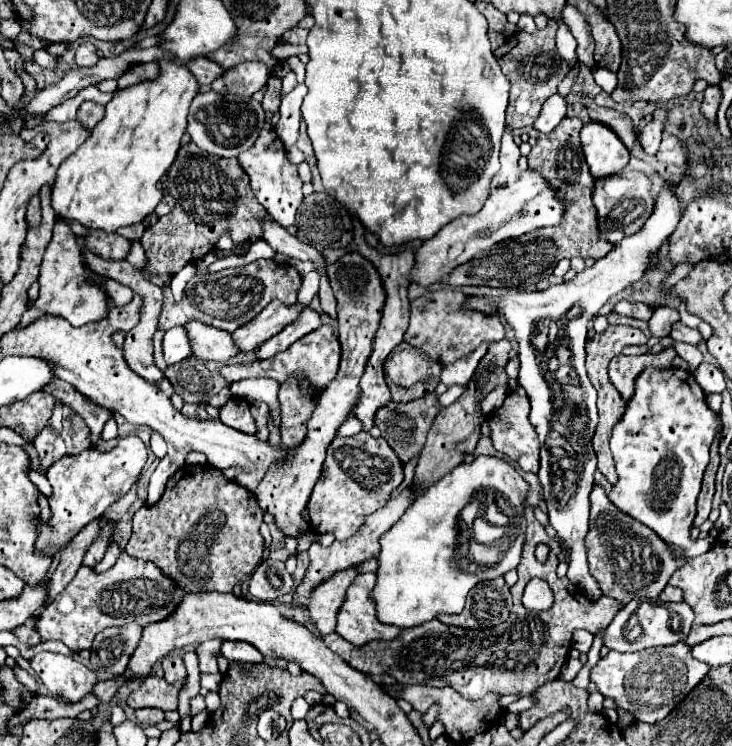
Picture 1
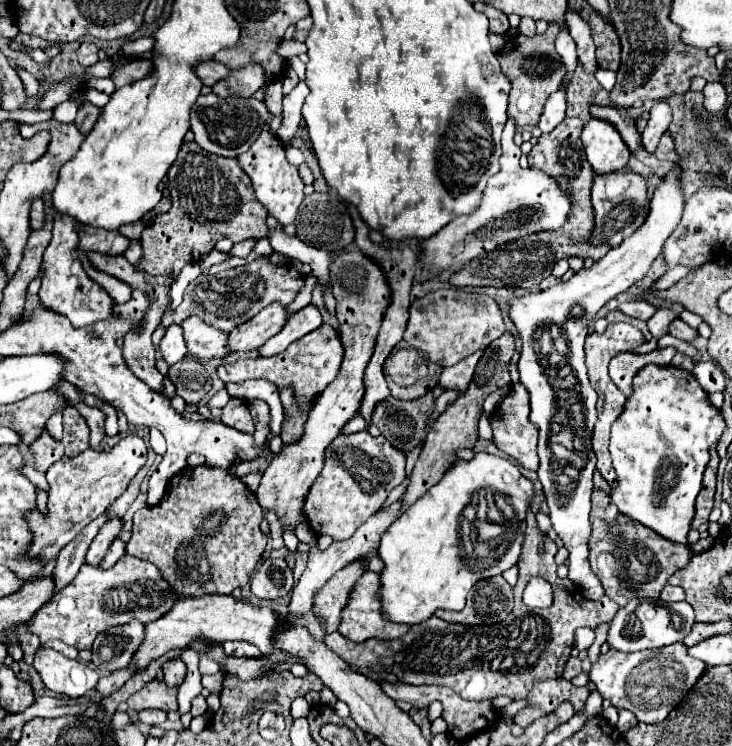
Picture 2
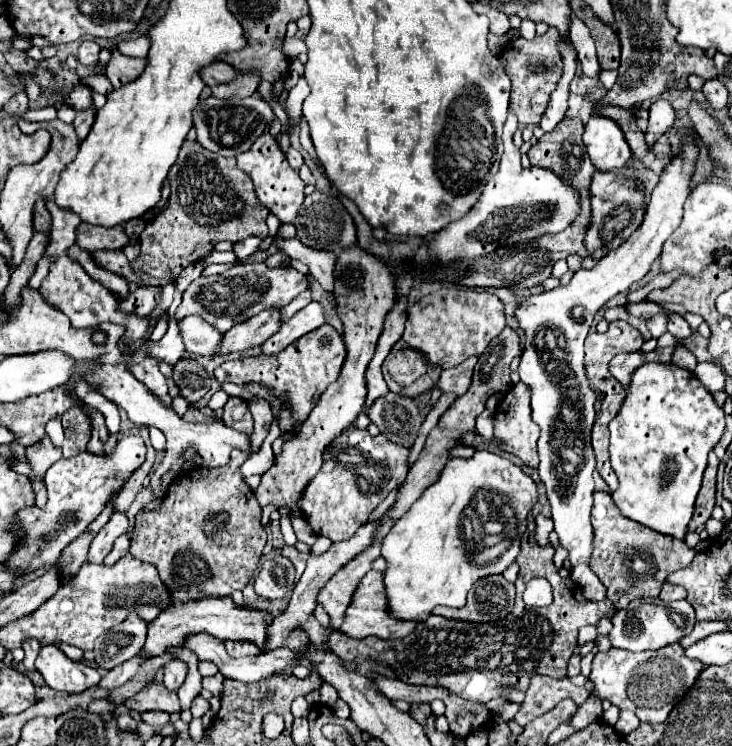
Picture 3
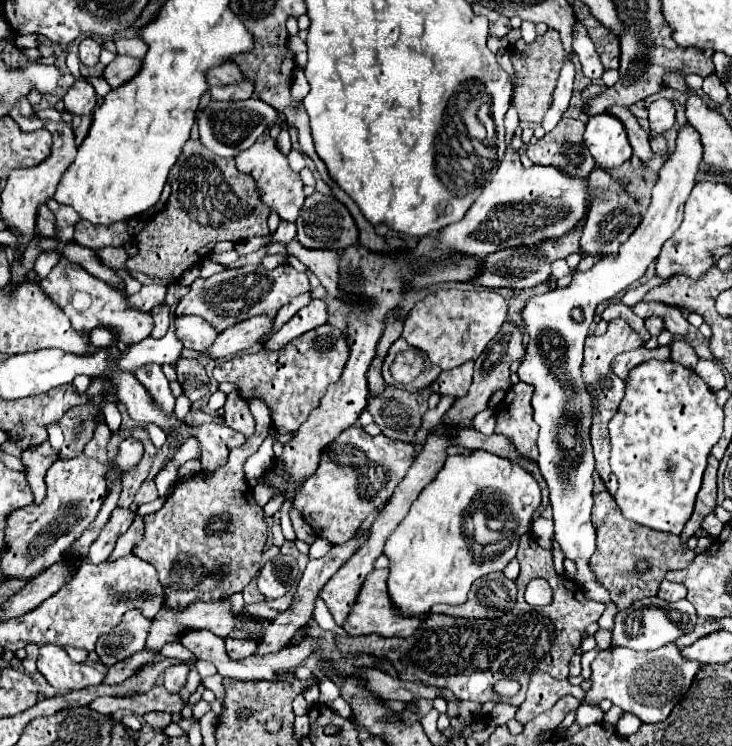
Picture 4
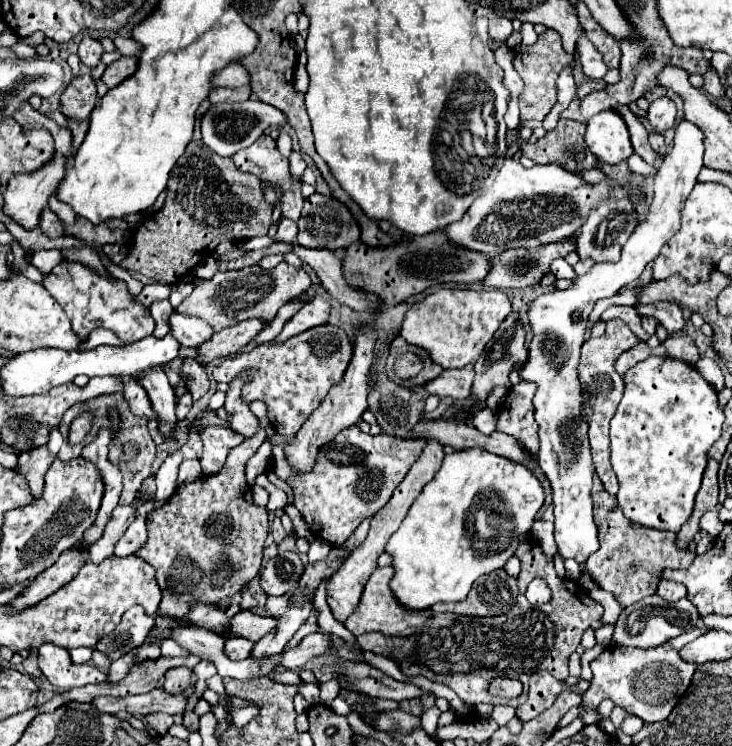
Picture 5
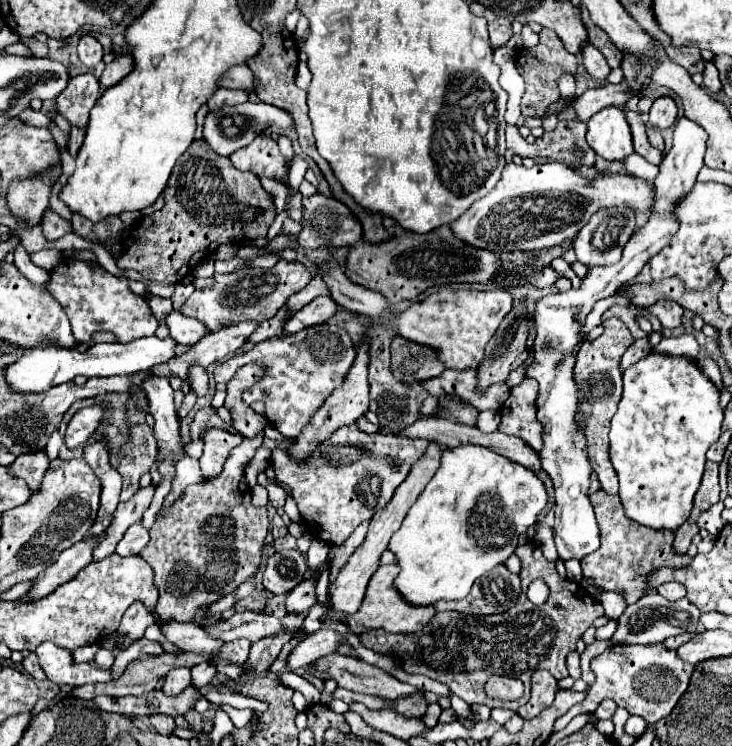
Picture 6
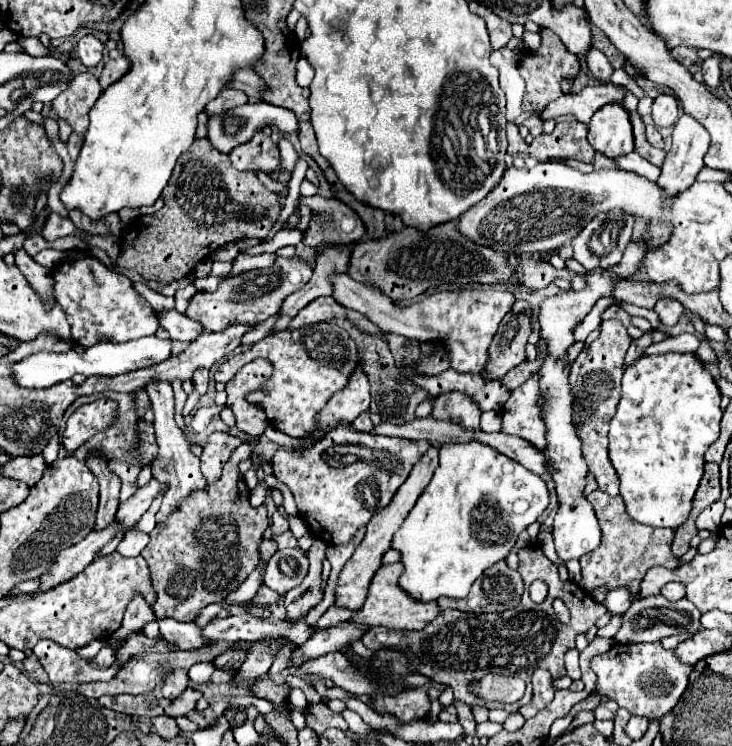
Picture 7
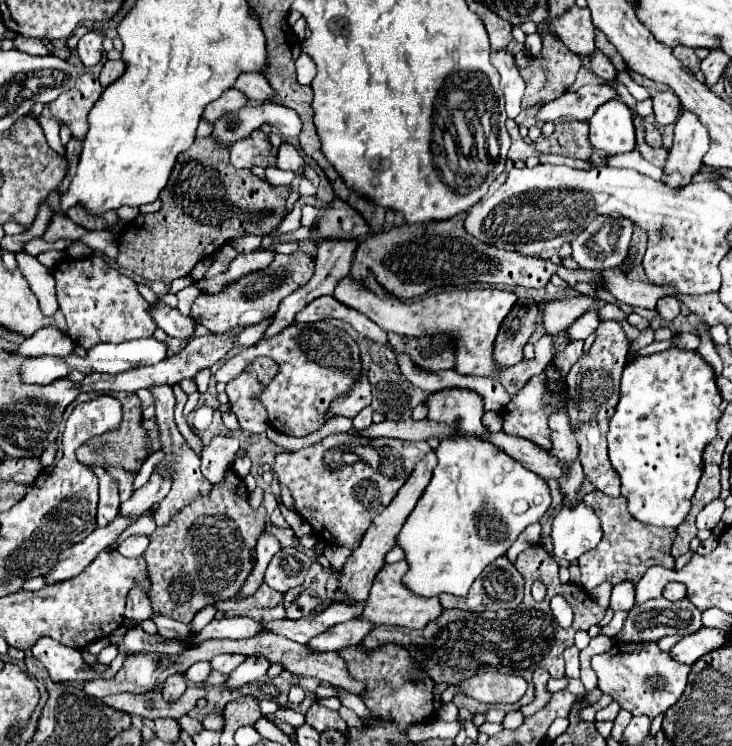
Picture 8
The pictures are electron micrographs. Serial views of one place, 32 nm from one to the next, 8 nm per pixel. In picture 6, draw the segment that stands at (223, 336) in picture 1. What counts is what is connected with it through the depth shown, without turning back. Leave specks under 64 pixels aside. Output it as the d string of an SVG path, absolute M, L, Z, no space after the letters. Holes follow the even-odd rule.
M172 310L166 318L164 318L168 330L170 330L170 336L176 340L176 342L182 342L186 346L192 346L196 344L204 334L208 334L206 326L196 320L196 318L188 318L176 310Z

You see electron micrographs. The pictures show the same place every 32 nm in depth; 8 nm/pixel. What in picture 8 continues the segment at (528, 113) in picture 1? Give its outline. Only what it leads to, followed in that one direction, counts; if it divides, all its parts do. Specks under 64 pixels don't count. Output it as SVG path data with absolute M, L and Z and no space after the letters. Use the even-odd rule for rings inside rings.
M546 36L544 38L544 48L542 48L542 58L532 58L528 70L522 72L522 78L526 82L526 92L522 98L522 108L530 108L536 104L546 104L554 98L558 98L560 94L564 94L576 80L576 75L582 66L580 56L572 54L558 38L554 36ZM544 68L548 72L544 72Z

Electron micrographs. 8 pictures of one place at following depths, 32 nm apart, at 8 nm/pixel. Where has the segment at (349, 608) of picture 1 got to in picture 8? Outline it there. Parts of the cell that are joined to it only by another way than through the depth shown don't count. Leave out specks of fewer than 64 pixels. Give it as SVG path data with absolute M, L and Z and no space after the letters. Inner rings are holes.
M400 560L396 564L386 564L374 580L370 596L366 600L366 608L364 608L360 618L370 620L372 624L406 626L406 628L424 628L428 622L436 620L442 614L442 606L440 606L438 596L424 598L424 596L418 596L416 592L408 590L408 586L404 586L404 582L402 582L402 576L406 572L408 572L408 562L404 562L404 560Z

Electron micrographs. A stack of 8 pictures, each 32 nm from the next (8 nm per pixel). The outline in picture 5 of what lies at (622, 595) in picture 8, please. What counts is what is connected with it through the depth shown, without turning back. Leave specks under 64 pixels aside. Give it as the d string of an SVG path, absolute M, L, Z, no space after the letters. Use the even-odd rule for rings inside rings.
M682 120L676 126L674 146L664 156L662 166L658 168L658 174L654 178L654 200L650 204L648 216L642 224L636 226L628 242L622 246L622 258L616 264L608 264L608 262L594 264L584 276L576 276L576 282L568 290L556 290L536 298L530 304L530 312L528 312L530 326L532 326L532 342L528 350L528 360L520 370L520 376L524 380L538 384L538 390L534 396L536 422L540 424L538 462L544 474L548 476L554 492L552 494L554 516L556 516L554 538L556 538L560 556L564 560L574 558L580 565L582 574L578 585L584 588L584 592L590 598L603 605L604 615L601 618L603 625L615 624L623 608L610 592L600 588L591 576L584 572L584 560L588 558L588 554L592 554L594 548L598 548L598 528L594 522L593 501L590 498L595 469L588 450L586 422L580 414L582 386L576 376L580 346L586 340L586 324L594 304L600 298L614 296L632 280L636 280L642 274L644 266L660 254L660 248L680 228L680 208L688 198L688 194L692 192L696 184L696 176L704 166L702 156L704 156L704 132L696 124Z

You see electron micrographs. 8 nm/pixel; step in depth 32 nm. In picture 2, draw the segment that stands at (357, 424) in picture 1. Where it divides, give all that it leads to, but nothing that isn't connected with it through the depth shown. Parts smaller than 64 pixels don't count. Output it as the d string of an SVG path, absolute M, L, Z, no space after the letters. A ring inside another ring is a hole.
M356 415L344 428L342 434L352 434L366 429L366 421L362 416Z

